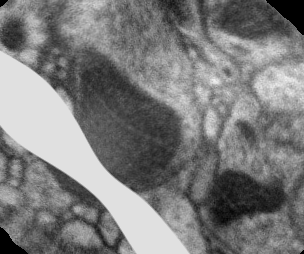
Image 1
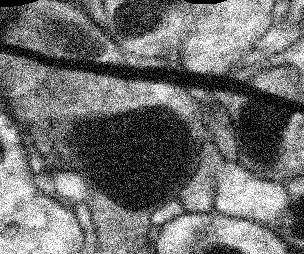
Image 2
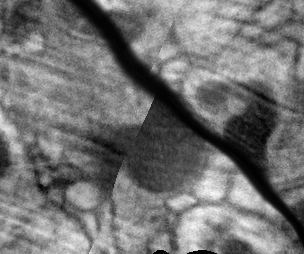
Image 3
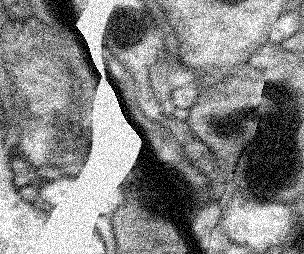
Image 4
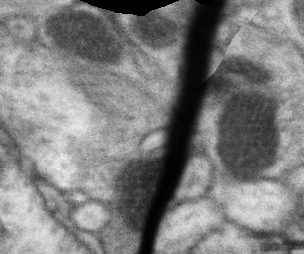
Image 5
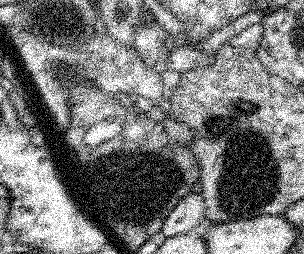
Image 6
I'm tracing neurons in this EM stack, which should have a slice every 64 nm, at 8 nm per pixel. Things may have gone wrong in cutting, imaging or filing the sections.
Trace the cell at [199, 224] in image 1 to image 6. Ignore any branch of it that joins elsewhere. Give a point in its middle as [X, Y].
[255, 244]

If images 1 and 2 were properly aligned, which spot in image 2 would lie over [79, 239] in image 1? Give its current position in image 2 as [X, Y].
[178, 237]

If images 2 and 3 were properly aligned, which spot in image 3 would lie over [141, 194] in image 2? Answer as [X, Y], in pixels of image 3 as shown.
[154, 179]

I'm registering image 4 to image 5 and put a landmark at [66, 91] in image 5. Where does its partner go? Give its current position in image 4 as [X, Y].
[58, 65]

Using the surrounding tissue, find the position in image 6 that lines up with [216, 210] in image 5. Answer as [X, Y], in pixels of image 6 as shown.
[196, 249]

